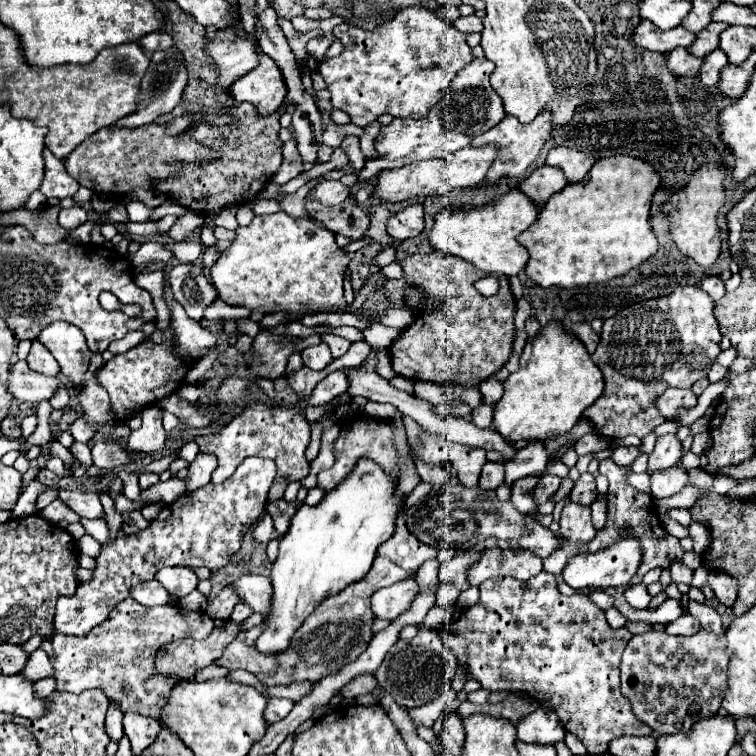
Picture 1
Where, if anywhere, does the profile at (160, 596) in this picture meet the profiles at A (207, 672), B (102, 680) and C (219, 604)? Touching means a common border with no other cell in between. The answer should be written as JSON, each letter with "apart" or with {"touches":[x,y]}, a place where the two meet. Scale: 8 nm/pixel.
{"A":"apart","B":{"touches":[148,605]},"C":"apart"}

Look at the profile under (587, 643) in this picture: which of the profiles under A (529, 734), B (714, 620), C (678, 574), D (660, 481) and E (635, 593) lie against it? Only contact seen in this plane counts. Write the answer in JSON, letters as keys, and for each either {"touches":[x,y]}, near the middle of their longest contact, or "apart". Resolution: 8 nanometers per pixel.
{"A":{"touches":[556,714]},"B":{"touches":[624,695]},"C":"apart","D":"apart","E":"apart"}

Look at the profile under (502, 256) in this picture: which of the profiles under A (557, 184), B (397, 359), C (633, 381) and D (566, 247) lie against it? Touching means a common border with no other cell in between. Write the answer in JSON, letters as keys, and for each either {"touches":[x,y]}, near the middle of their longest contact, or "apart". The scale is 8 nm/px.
{"A":{"touches":[527,196]},"B":{"touches":[461,259]},"C":"apart","D":{"touches":[522,244]}}

